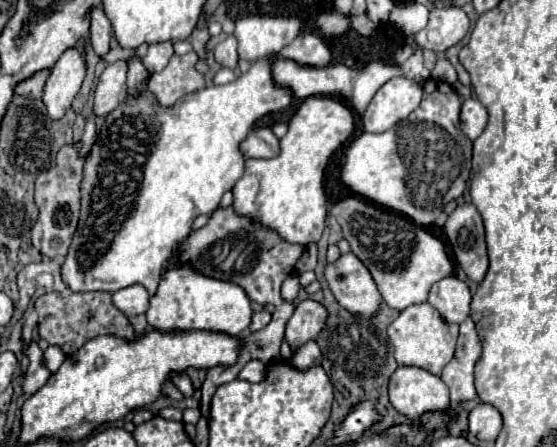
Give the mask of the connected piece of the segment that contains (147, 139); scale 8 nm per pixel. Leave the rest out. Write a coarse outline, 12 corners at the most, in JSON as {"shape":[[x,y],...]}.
{"shape":[[252,63],[162,107],[128,99],[84,165],[72,291],[140,283],[244,173],[294,101]]}

